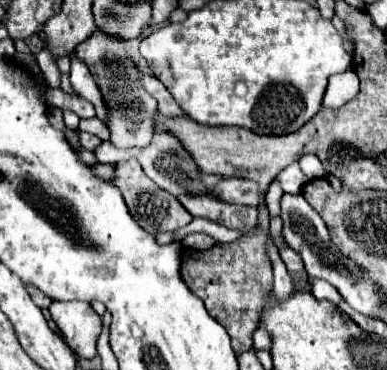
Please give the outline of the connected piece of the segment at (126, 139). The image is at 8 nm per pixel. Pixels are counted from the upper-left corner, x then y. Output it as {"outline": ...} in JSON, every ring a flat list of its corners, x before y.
{"outline":[[94,29,92,37,88,37,86,43,80,43,74,49,74,55,86,63,96,85,102,91,102,99,108,109,106,125,110,129,110,143,118,149,146,147,154,135,158,103,142,87,140,69,136,67,134,59,126,53,124,43,126,43,124,39,112,39,112,35,100,35,100,31]]}

